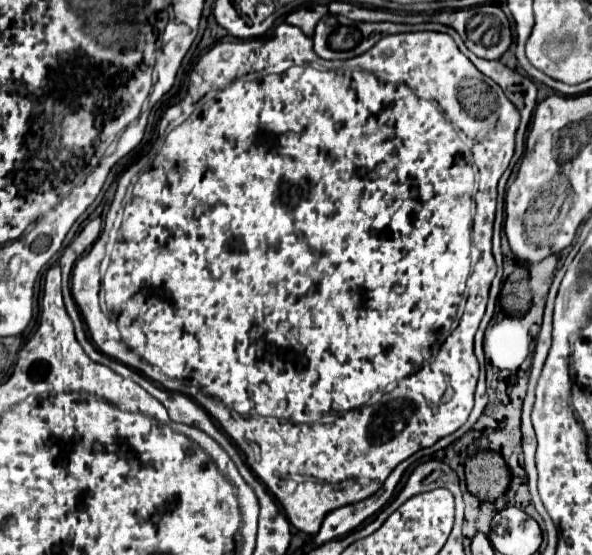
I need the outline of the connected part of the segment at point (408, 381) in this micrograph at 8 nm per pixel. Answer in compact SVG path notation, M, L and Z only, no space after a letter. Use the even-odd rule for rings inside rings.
M283 22L283 24L279 24L279 26L275 26L275 28L273 28L273 30L271 30L271 32L269 32L269 36L267 36L267 38L265 38L265 36L263 36L263 38L255 38L255 40L243 40L243 42L239 42L239 40L236 40L236 39L231 39L231 40L230 40L230 39L229 39L229 40L222 40L222 41L221 41L221 42L217 42L217 43L215 43L215 44L214 44L214 45L213 45L213 47L212 47L212 48L211 48L211 50L209 50L209 52L207 52L207 54L205 54L205 56L203 56L203 58L201 58L201 60L199 60L199 62L197 62L197 64L195 64L195 66L193 66L193 69L192 69L192 70L191 70L191 73L190 73L190 75L189 75L189 80L190 80L190 83L189 83L189 87L188 87L188 92L187 92L187 96L186 96L186 97L185 97L185 98L184 98L184 99L183 99L183 100L181 100L181 101L180 101L180 103L177 103L177 104L175 104L175 105L173 105L173 106L170 106L170 107L168 107L168 108L167 108L167 109L166 109L166 111L165 111L165 113L164 113L164 114L163 114L163 116L162 116L162 118L161 118L161 119L166 119L166 118L167 118L167 119L171 119L171 122L170 122L170 123L169 123L169 125L168 125L168 127L167 127L167 129L166 129L166 131L165 131L165 135L164 135L164 136L163 136L163 137L162 137L162 138L161 138L161 139L159 139L159 140L158 140L158 141L157 141L157 142L156 142L156 146L157 146L157 148L158 148L158 149L157 149L157 153L156 153L156 154L155 154L155 156L154 156L154 157L153 157L153 159L154 159L154 164L153 164L153 167L151 167L151 168L149 168L149 169L147 169L147 170L144 170L144 171L142 171L142 172L141 172L141 173L140 173L140 176L139 176L139 179L138 179L138 180L137 180L137 184L134 184L134 186L133 186L133 196L131 196L131 202L123 202L123 222L121 222L121 228L119 228L119 238L117 238L117 244L115 244L115 245L114 245L114 246L109 246L109 245L107 245L107 243L106 243L106 242L107 242L107 238L105 238L105 236L101 236L101 238L99 238L99 239L98 239L98 240L97 240L97 241L96 241L96 242L95 242L95 243L94 243L94 244L93 244L93 248L91 248L91 250L89 250L89 252L87 252L87 254L83 254L83 256L81 256L81 258L79 258L79 260L77 260L77 264L75 264L75 266L74 266L74 268L73 268L73 274L71 274L71 293L72 293L72 296L73 296L73 299L74 299L74 300L75 300L75 303L77 303L77 306L79 306L79 310L81 310L81 314L83 314L83 320L85 320L85 324L87 324L87 328L89 328L89 334L91 334L91 340L93 340L93 344L95 344L95 346L97 346L97 348L99 348L99 350L101 350L101 352L103 352L103 354L107 354L107 356L111 356L111 358L115 358L115 360L119 360L119 362L123 362L123 364L125 364L125 366L131 366L131 368L135 368L135 370L137 370L137 372L141 372L141 374L143 374L143 376L145 376L145 378L149 378L149 380L153 380L153 382L157 382L157 384L161 384L161 386L163 386L163 388L167 388L167 390L173 390L173 392L183 392L183 394L187 394L187 396L191 396L191 398L195 398L195 402L197 402L197 404L199 404L199 406L203 406L203 408L205 408L205 410L207 410L207 412L209 412L209 414L211 414L211 416L213 416L213 418L215 418L215 420L217 420L217 422L219 422L219 426L221 426L221 428L223 428L223 430L225 430L225 432L227 432L227 434L229 434L229 438L233 438L233 442L235 442L235 446L237 446L237 448L239 448L239 450L241 450L241 452L245 452L245 460L247 460L247 464L249 464L249 468L251 468L251 470L253 470L253 472L255 472L255 474L257 474L257 476L259 476L259 480L261 480L261 482L265 482L265 486L267 486L267 488L269 488L269 492L271 492L271 494L273 494L273 496L275 496L275 498L277 498L277 500L279 500L279 502L281 502L281 506L283 506L283 510L285 510L285 514L287 514L287 518L289 518L289 522L291 522L291 524L293 524L293 526L295 526L295 528L297 528L297 530L301 530L301 532L305 532L305 534L317 534L317 532L319 532L319 528L321 528L321 524L323 524L323 518L325 518L325 516L327 516L327 514L329 514L329 512L333 512L333 510L337 510L337 508L341 508L341 506L347 506L347 504L355 504L355 502L359 502L359 500L365 500L365 498L369 498L369 496L373 496L373 494L375 494L375 492L377 492L377 490L379 490L379 488L381 488L381 486L383 486L383 482L385 482L385 480L387 480L387 476L389 476L389 474L391 474L391 472L393 472L393 470L395 470L395 466L397 466L397 464L399 464L399 462L403 462L403 460L407 460L407 458L409 458L409 456L411 456L411 454L415 454L415 452L419 452L419 450L421 450L421 448L429 448L429 446L433 446L433 444L435 444L435 442L437 442L437 440L441 440L441 438L443 438L443 436L449 436L449 434L453 434L453 432L455 432L455 430L459 430L459 428L461 428L461 426L463 426L463 424L465 424L465 422L467 422L467 418L469 418L469 414L471 414L471 410L473 410L473 394L475 394L475 386L477 386L477 376L479 376L479 364L477 364L477 358L475 358L475 354L473 354L473 336L475 336L475 332L477 332L477 330L478 330L478 328L479 328L479 325L480 325L480 322L481 322L481 320L482 320L482 318L483 318L483 316L484 316L484 314L485 314L485 308L487 308L487 300L489 300L489 289L490 289L490 286L491 286L491 280L493 280L493 276L495 276L495 275L496 275L496 271L497 271L497 267L496 267L496 263L495 263L495 259L494 259L494 257L493 257L493 254L492 254L492 235L493 235L493 224L494 224L494 220L495 220L495 212L496 212L496 205L497 205L497 202L496 202L496 199L497 199L497 182L499 182L499 178L501 178L501 174L503 174L503 172L505 172L505 170L507 170L507 166L509 166L509 162L511 162L511 158L513 158L513 152L515 152L515 132L517 132L517 126L519 126L519 110L517 110L517 108L515 108L515 106L513 106L513 104L511 104L511 100L509 100L509 98L507 98L507 96L505 96L505 94L503 94L503 90L501 90L501 88L499 88L499 86L497 86L497 84L495 84L495 82L493 82L493 80L491 80L491 78L487 78L487 76L483 76L483 74L481 74L481 72L479 72L479 70L477 70L477 68L476 68L476 67L475 67L475 66L474 66L474 64L473 64L473 62L471 62L471 60L469 60L469 58L467 58L467 56L465 56L465 54L463 54L463 52L461 52L461 50L459 50L459 48L457 48L457 44L455 44L455 40L453 40L453 38L451 38L451 36L449 36L449 34L439 34L439 32L409 32L409 34L393 34L393 36L385 36L385 38L381 38L381 42L379 42L379 44L375 44L375 46L373 46L373 48L371 48L371 50L367 50L367 52L365 52L365 54L361 54L361 56L357 56L357 58L350 58L350 59L347 59L347 60L335 60L335 61L332 61L332 60L329 60L329 61L328 61L328 60L321 60L321 58L319 58L319 56L317 56L317 54L315 54L315 56L313 56L313 46L311 46L311 38L309 38L309 36L305 36L305 34L303 34L303 32L301 32L301 30L299 30L299 28L295 28L295 26L291 26L291 24L285 24L285 22ZM283 60L289 60L289 66L291 66L291 68L289 68L289 70L287 70L287 69L288 69L288 68L287 68L287 67L286 67L286 68L285 68L285 66L284 66L284 67L283 67L283 66L277 66L277 65L278 65L278 64L279 64L279 63L280 63L280 62L281 62L281 61L283 61ZM269 65L271 65L271 70L272 70L272 68L273 68L273 67L274 67L274 73L275 73L275 74L265 74L265 76L259 76L259 74L263 74L263 70L265 70L265 68L269 68ZM253 72L255 72L255 74L257 74L257 76L255 76L255 78L253 78L253 76L245 76L245 78L237 78L237 80L235 80L235 82L231 82L231 84L229 84L229 86L227 86L227 82L229 82L229 80L231 80L231 78L235 78L235 76L243 76L243 74L253 74ZM435 348L437 348L437 356L435 356L435 360L433 360L433 362L429 362L429 360L431 360L431 356L433 356L433 354L431 354L431 352L433 352L433 350L435 350ZM375 392L381 392L381 394L383 394L383 398L381 398L381 400L379 400L379 402L377 402L377 404L369 404L369 400L371 400L371 396L373 396L373 394L375 394ZM325 416L335 416L335 420L333 420L333 422L329 422L329 424L323 424L323 422L321 422L321 418L325 418Z

